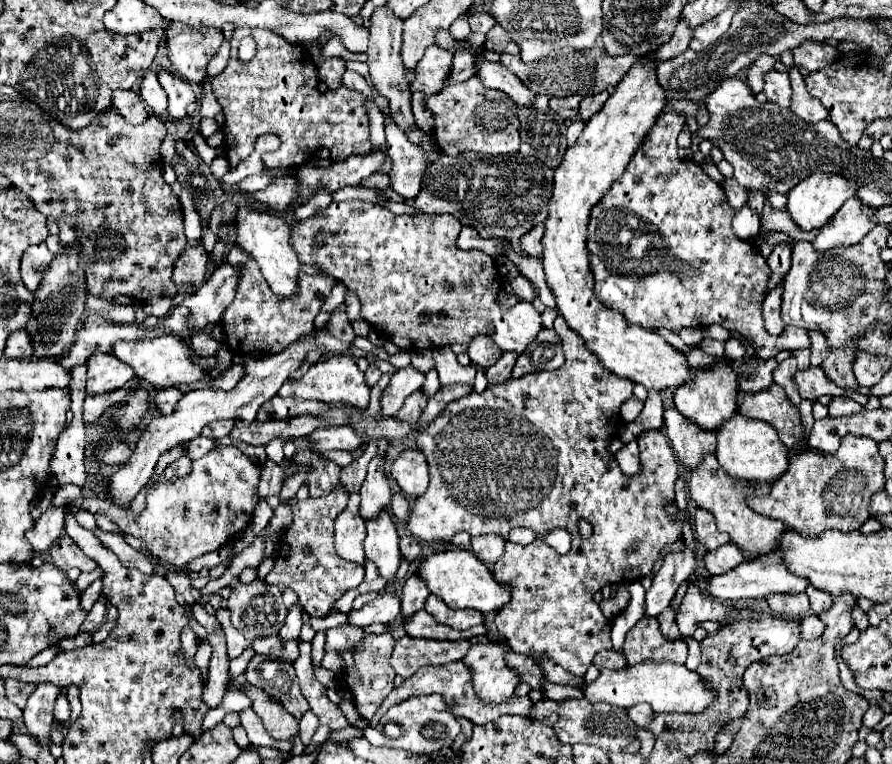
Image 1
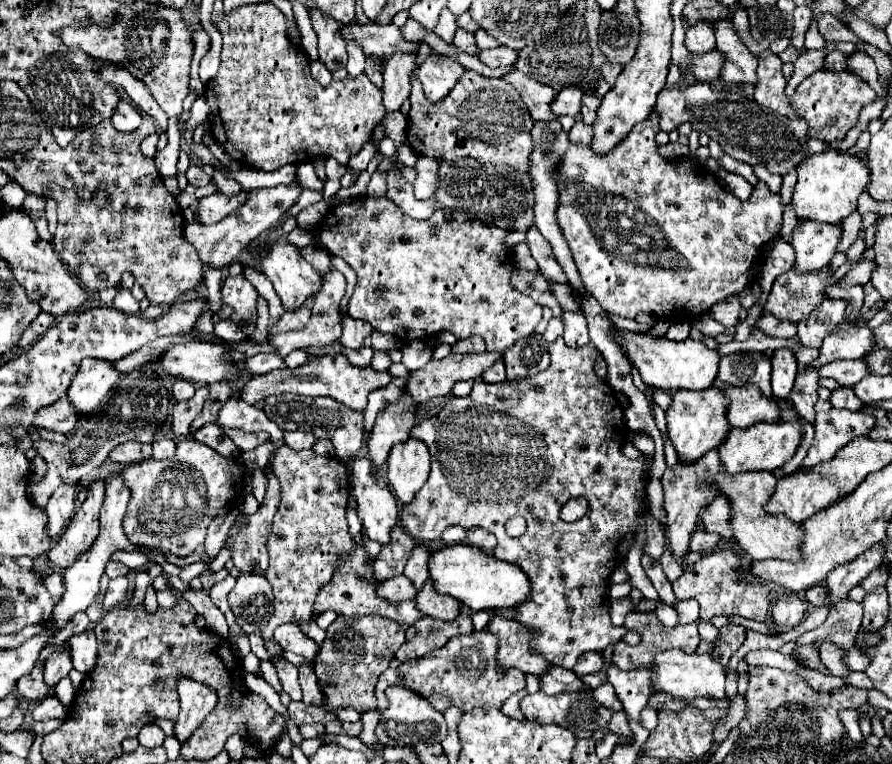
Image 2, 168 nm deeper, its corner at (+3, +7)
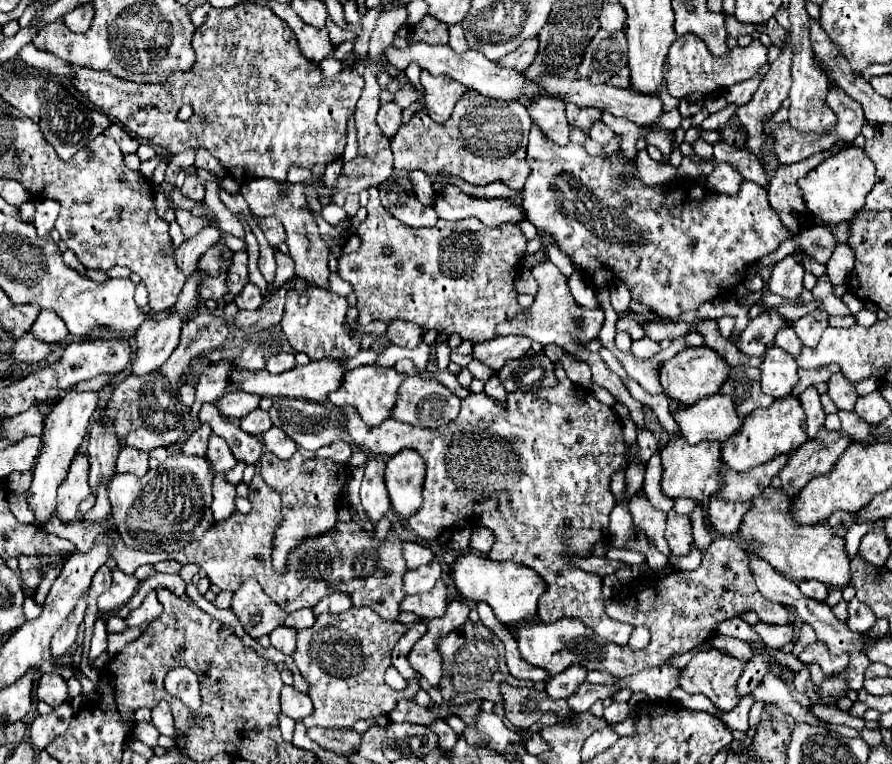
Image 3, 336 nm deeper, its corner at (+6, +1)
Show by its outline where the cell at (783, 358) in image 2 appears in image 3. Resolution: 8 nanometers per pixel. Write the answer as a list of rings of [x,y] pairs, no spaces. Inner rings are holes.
[[[770,346],[760,364],[762,392],[768,396],[774,396],[774,398],[788,396],[798,382],[796,370],[798,370],[798,366],[792,356],[788,356],[784,350],[780,350],[776,346]]]

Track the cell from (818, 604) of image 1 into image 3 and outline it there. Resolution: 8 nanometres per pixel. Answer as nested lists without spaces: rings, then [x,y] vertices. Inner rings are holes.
[[[804,580],[804,582],[798,584],[798,588],[800,588],[800,592],[804,596],[814,598],[814,600],[820,600],[820,602],[824,602],[826,596],[828,596],[828,588],[824,584],[816,582],[816,580]]]

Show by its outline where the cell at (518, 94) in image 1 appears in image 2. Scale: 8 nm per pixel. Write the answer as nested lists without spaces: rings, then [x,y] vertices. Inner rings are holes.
[[[511,70],[509,74],[503,76],[503,80],[507,80],[521,94],[533,120],[549,122],[557,118],[555,114],[551,114],[551,108],[549,108],[549,102],[555,98],[555,90],[551,86],[539,84],[537,80],[531,80],[519,70]]]

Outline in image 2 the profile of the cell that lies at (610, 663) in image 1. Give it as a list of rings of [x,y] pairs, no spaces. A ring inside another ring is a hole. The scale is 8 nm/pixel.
[[[587,652],[583,654],[583,658],[579,658],[579,662],[575,664],[575,674],[583,676],[583,674],[595,674],[599,670],[603,670],[605,660],[603,660],[603,652]]]

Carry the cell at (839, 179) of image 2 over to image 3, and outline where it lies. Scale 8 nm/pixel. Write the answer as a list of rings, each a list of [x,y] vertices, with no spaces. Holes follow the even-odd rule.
[[[850,144],[848,148],[840,150],[836,156],[826,158],[814,170],[810,170],[804,178],[798,180],[798,186],[804,194],[804,202],[808,212],[818,214],[824,222],[848,222],[856,210],[864,206],[864,198],[874,188],[876,168],[872,160],[864,154],[862,148]]]

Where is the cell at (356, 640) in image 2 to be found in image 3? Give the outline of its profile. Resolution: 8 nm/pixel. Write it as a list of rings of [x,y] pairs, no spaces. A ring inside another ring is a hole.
[[[366,606],[350,608],[340,614],[320,614],[316,618],[314,626],[296,630],[298,642],[296,642],[296,652],[292,654],[292,658],[294,658],[294,664],[298,666],[300,674],[308,680],[308,684],[310,684],[308,696],[314,702],[314,712],[308,718],[304,718],[302,724],[306,728],[320,726],[320,728],[350,728],[352,730],[356,720],[386,716],[396,708],[398,700],[414,698],[416,692],[420,690],[418,680],[408,680],[406,690],[392,690],[384,682],[384,672],[392,666],[390,654],[406,630],[408,630],[408,626],[404,626],[400,622],[382,620],[376,612],[372,612],[372,608],[366,608]]]

